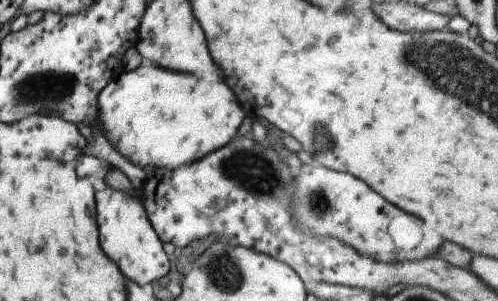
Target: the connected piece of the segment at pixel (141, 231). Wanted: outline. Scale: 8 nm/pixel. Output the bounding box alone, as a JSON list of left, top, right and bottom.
[96,189,170,285]

